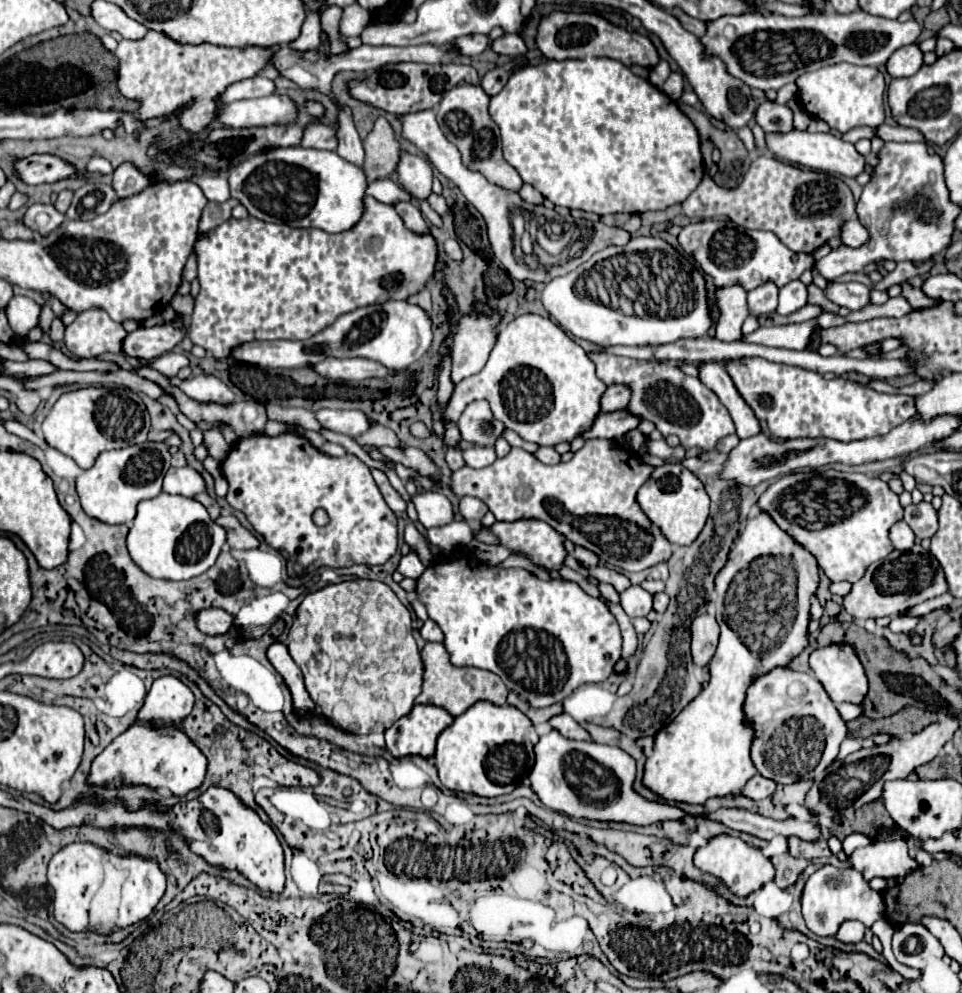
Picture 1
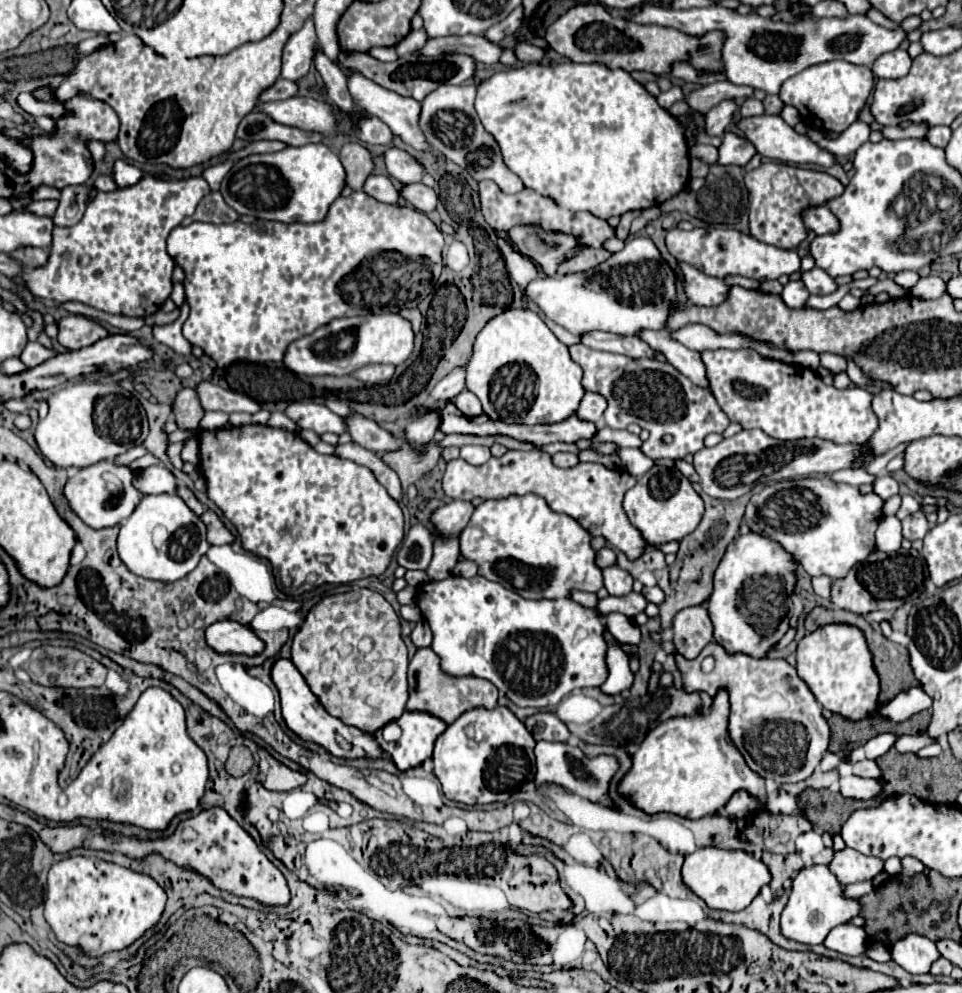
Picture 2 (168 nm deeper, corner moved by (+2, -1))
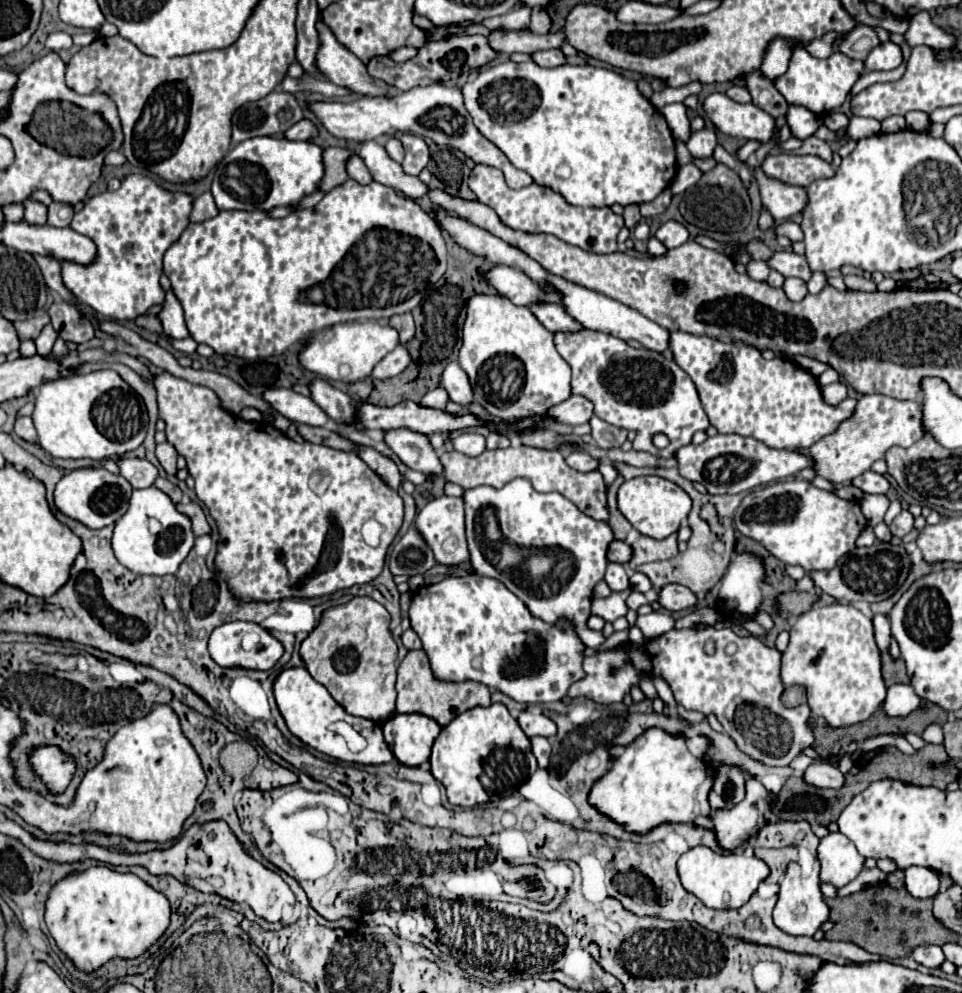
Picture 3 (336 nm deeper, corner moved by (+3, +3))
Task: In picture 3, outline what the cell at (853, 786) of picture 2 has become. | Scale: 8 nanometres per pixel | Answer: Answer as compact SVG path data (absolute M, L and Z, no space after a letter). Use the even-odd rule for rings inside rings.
M818 764L818 766L810 766L804 772L804 780L808 784L814 784L816 788L840 788L844 786L844 774L832 766L832 764Z

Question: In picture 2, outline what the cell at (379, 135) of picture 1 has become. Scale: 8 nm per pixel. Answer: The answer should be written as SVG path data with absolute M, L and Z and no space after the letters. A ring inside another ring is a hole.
M349 142L339 150L339 160L345 168L345 184L351 190L361 190L365 178L373 170L371 154L367 148L363 148L357 142Z

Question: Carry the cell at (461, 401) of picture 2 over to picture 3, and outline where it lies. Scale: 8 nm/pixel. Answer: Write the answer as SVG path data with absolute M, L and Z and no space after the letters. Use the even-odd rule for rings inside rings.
M450 362L442 374L442 386L448 390L448 396L452 402L460 406L470 406L474 402L472 386L468 382L468 376L460 368L458 362Z

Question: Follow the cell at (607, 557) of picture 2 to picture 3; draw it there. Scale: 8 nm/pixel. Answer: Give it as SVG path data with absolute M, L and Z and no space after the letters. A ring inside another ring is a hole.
M612 540L608 546L608 560L610 562L618 562L618 564L626 564L632 556L632 548L626 542L620 540Z

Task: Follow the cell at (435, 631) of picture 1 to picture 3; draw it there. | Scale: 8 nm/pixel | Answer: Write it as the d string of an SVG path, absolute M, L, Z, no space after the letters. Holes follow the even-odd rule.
M408 628L408 630L402 634L402 642L404 642L404 646L406 646L408 650L414 650L414 648L422 648L422 642L420 642L418 634L416 634L412 628Z

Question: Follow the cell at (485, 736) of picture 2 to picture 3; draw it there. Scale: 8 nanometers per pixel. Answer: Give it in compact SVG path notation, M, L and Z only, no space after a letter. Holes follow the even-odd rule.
M492 704L488 708L476 706L458 714L436 738L430 764L434 764L434 778L444 784L448 800L466 808L510 796L536 770L530 738L504 704Z

